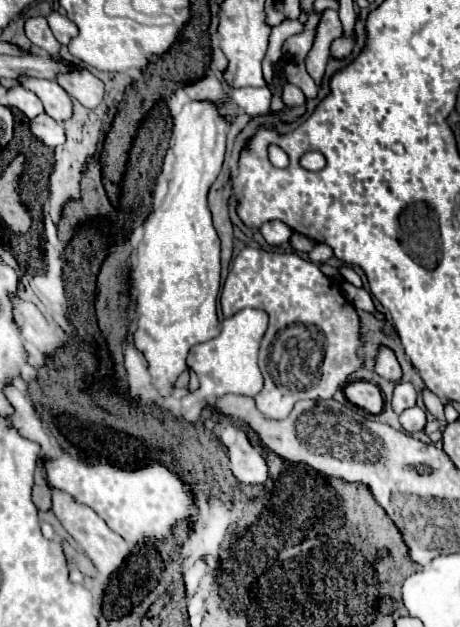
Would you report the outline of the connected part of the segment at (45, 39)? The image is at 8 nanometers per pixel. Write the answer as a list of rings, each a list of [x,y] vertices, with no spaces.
[[[30,17],[24,25],[24,31],[26,31],[26,37],[34,45],[38,45],[40,49],[44,49],[50,55],[58,55],[60,43],[54,39],[54,35],[52,35],[52,31],[50,31],[44,17]]]

